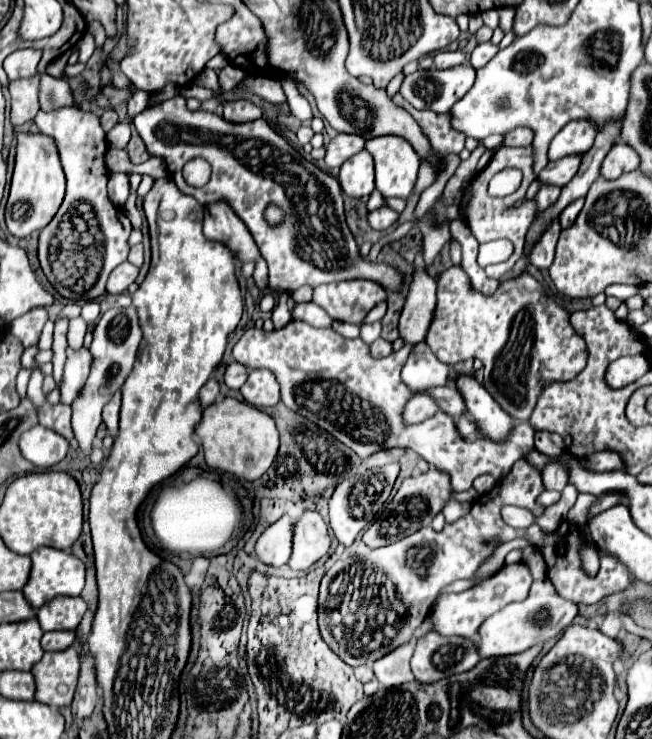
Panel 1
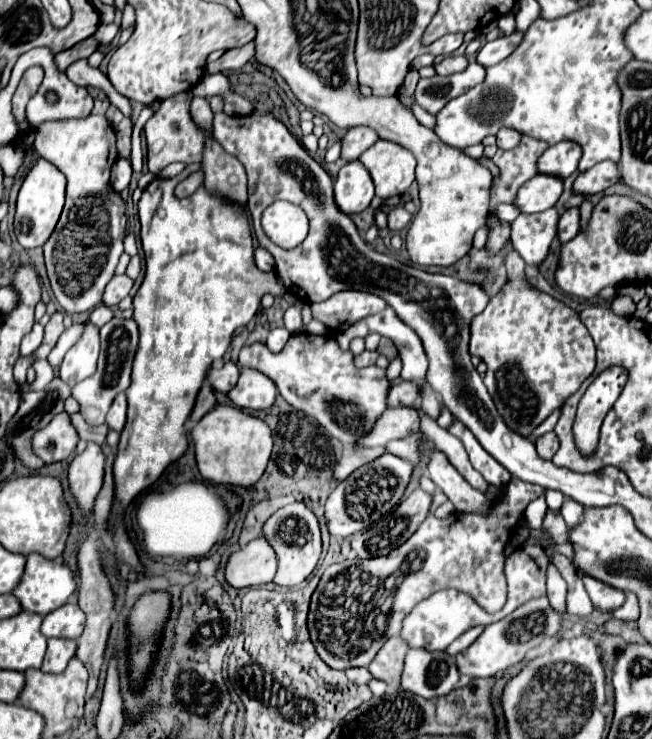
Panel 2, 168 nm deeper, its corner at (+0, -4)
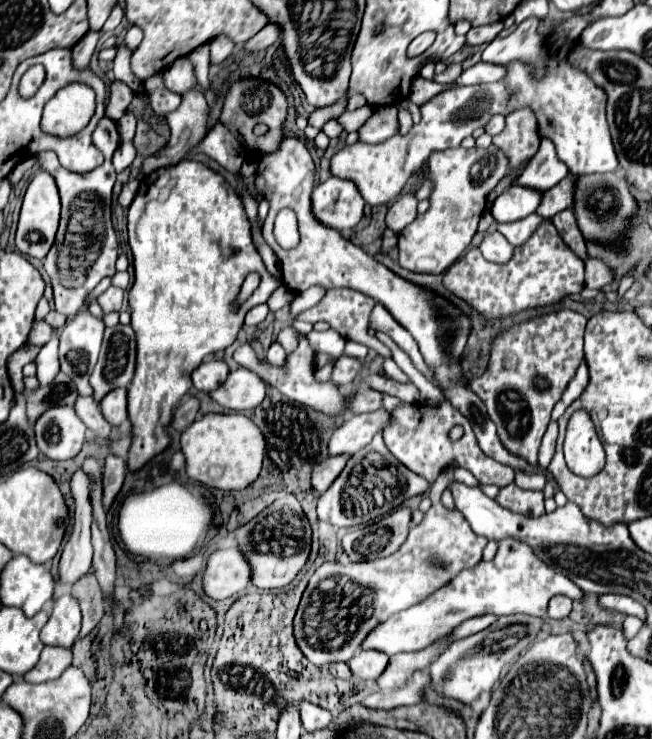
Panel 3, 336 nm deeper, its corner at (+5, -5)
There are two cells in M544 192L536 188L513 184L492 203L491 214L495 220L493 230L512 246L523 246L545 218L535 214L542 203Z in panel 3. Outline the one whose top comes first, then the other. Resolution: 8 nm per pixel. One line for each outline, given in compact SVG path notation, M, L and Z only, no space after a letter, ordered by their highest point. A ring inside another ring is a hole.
M513 184L502 192L492 203L491 214L497 223L509 223L522 220L535 214L542 203L544 192L536 188Z
M530 214L522 220L517 220L516 222L509 223L497 223L494 224L493 230L498 231L499 234L502 234L502 237L510 243L512 246L523 246L542 222L545 221L545 218L539 214Z

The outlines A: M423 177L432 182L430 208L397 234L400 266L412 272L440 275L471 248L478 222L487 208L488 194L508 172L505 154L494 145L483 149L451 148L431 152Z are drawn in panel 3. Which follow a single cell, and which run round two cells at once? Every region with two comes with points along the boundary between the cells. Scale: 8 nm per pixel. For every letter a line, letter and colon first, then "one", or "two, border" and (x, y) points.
A: one

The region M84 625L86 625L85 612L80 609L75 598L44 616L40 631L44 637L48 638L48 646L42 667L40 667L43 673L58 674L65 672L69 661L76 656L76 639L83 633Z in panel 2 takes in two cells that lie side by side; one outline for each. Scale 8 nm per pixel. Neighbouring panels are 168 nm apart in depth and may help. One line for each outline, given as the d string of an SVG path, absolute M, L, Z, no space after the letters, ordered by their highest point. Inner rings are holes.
M73 598L44 616L41 633L46 638L76 640L83 633L86 616Z
M48 638L48 646L40 670L47 674L65 672L69 661L76 656L77 642L74 639Z

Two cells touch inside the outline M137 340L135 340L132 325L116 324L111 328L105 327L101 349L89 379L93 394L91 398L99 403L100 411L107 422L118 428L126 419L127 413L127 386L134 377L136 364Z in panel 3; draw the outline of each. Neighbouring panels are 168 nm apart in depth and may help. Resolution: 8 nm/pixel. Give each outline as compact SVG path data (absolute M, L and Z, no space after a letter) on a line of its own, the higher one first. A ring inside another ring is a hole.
M132 325L105 327L101 349L89 379L95 402L114 389L127 387L134 377L137 340Z
M127 387L114 389L106 394L102 402L99 402L99 408L107 422L114 428L118 428L129 418L127 413Z

